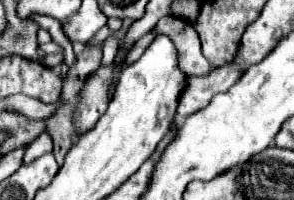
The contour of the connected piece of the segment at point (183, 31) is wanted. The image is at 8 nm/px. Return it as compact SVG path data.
M167 16L157 22L155 30L157 34L169 34L173 38L179 50L179 66L187 70L189 76L203 76L211 70L211 64L207 62L207 58L203 58L199 36L187 20Z

